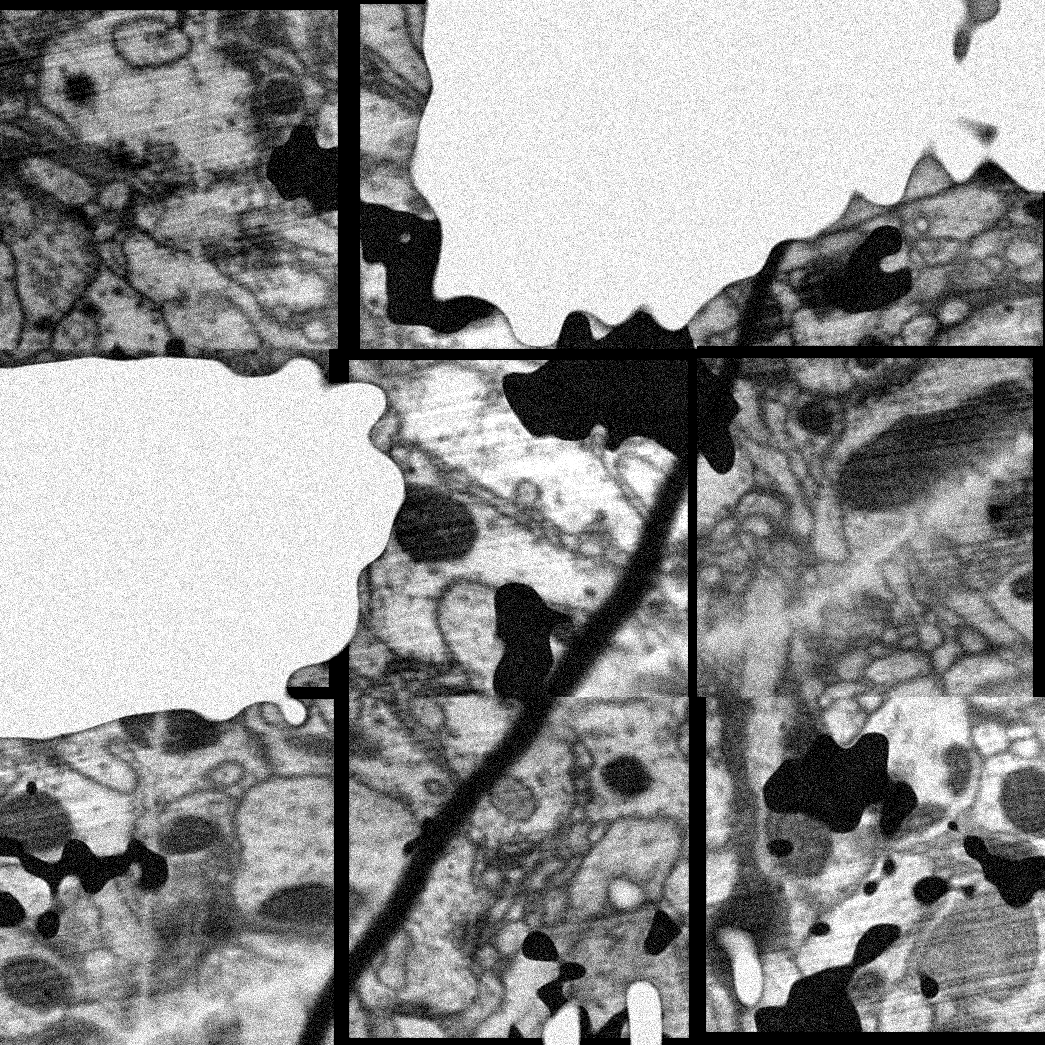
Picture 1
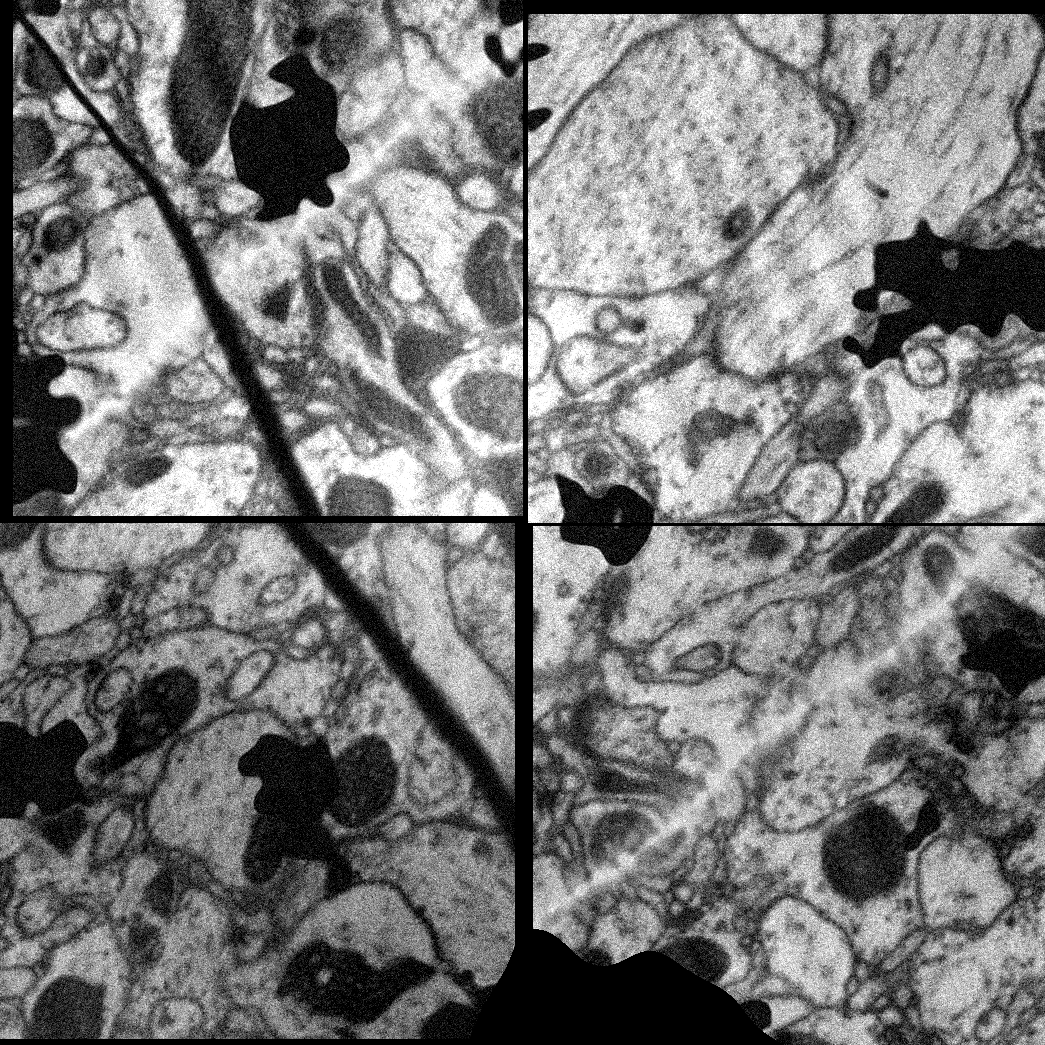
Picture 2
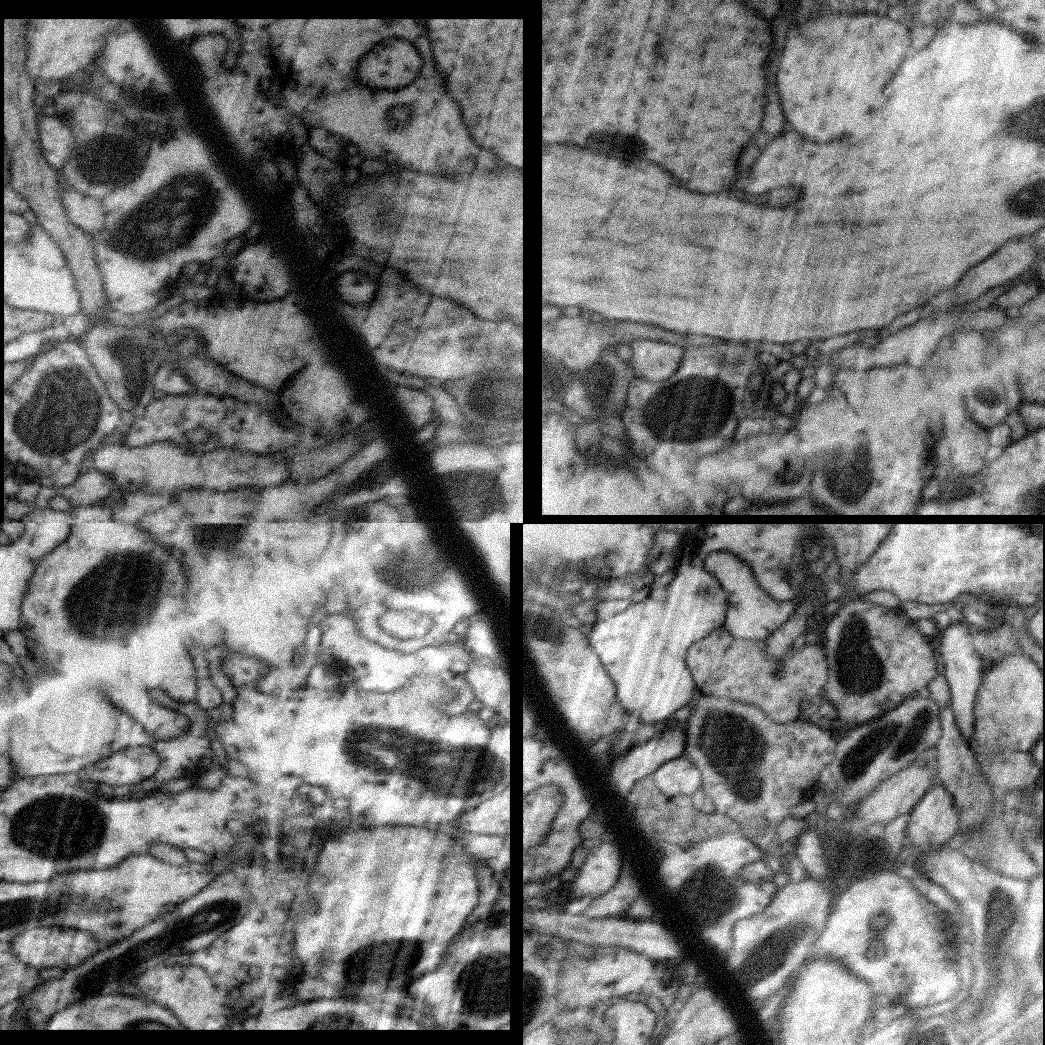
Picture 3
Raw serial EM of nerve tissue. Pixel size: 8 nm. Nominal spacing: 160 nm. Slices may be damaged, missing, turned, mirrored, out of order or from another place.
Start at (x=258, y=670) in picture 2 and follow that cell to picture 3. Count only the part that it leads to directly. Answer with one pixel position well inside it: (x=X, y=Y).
(x=528, y=825)

